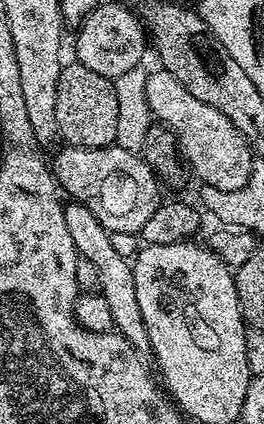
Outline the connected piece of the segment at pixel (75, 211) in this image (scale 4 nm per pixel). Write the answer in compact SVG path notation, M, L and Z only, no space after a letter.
M67 203L64 207L64 223L68 225L68 234L72 234L72 242L76 246L79 257L88 262L93 262L100 270L98 291L108 302L112 310L114 331L123 336L138 355L146 358L151 355L148 326L144 326L144 314L140 314L140 302L136 302L136 282L131 261L126 260L112 246L110 233L98 221L96 214L88 210L88 206Z

